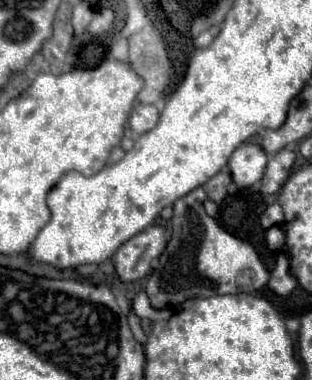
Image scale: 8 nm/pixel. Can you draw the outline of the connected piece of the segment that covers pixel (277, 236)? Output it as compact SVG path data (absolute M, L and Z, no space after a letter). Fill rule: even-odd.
M271 227L271 229L267 229L267 233L265 233L265 243L267 243L267 247L271 249L271 251L281 251L283 249L283 245L285 245L285 233L283 233L283 229L281 227Z

